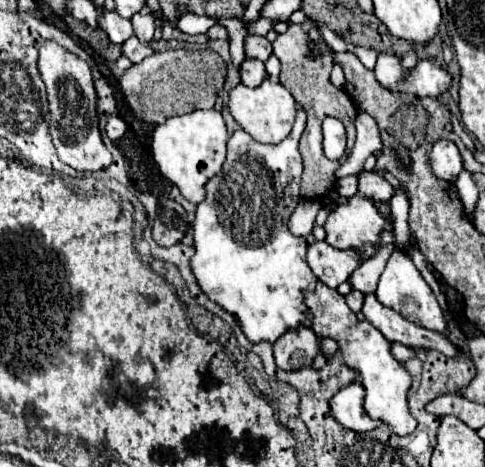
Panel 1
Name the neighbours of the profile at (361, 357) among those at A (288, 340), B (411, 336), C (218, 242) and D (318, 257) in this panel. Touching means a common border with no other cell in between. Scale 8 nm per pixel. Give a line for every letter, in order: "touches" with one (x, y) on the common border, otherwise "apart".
A: touches (313, 331)
B: touches (377, 330)
C: touches (304, 302)
D: touches (326, 285)

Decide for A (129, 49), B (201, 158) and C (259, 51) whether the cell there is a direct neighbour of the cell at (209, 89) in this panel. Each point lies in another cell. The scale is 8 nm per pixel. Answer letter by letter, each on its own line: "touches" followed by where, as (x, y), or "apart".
A: touches (144, 58)
B: touches (183, 114)
C: apart

